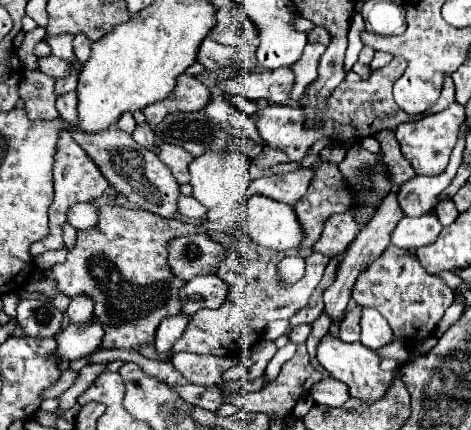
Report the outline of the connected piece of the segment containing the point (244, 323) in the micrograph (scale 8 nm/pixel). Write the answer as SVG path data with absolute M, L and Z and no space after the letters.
M238 249L226 251L226 257L220 261L218 275L228 283L228 291L234 293L230 295L220 309L216 311L206 311L206 313L196 313L192 321L188 323L184 335L176 341L172 351L164 355L168 359L170 355L178 351L204 351L204 355L216 355L216 357L230 357L234 353L248 351L252 341L258 341L258 337L264 333L264 327L270 321L276 319L292 319L300 309L306 307L312 291L322 279L322 273L328 265L328 257L320 253L312 253L306 257L306 273L300 281L296 281L290 287L284 287L280 283L278 275L278 265L272 261L248 261L240 255Z

